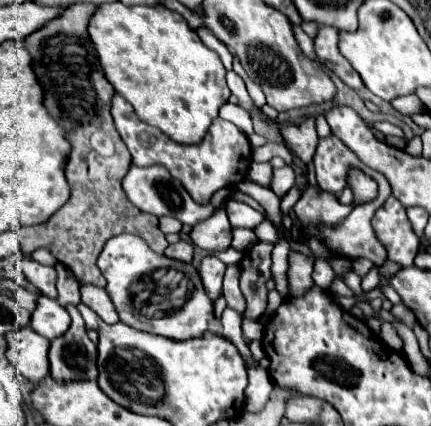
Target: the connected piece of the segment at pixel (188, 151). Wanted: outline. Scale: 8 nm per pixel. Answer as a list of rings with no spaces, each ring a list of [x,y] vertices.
[[[118,93],[112,97],[112,117],[114,117],[116,131],[120,133],[122,141],[126,143],[132,155],[132,165],[140,165],[140,167],[154,165],[154,163],[164,165],[172,173],[172,177],[176,177],[198,203],[208,203],[212,193],[222,187],[238,185],[246,177],[248,167],[252,163],[252,147],[248,143],[248,137],[236,125],[220,117],[214,119],[206,137],[198,145],[174,143],[156,127],[144,125],[144,121],[140,121],[138,115],[134,113],[134,107]]]

